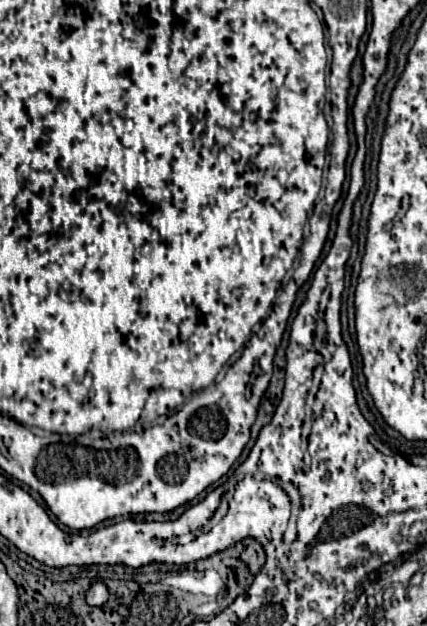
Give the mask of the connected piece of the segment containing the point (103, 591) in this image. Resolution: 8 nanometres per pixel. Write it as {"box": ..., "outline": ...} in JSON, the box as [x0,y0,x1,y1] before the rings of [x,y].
{"box":[86,582,108,606],"outline":[[[96,582],[86,592],[86,598],[88,598],[88,602],[92,602],[92,606],[100,606],[108,600],[108,588],[102,582]]]}

